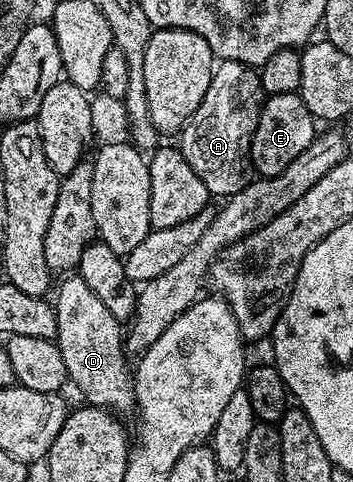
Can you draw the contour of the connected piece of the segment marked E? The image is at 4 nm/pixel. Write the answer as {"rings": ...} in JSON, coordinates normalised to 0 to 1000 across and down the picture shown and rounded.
{"rings":[[[844,193],[773,195],[748,210],[728,266],[711,293],[711,351],[737,369],[785,365],[805,357],[819,340],[853,315],[875,307],[898,284],[898,249],[864,224],[864,207]]]}

